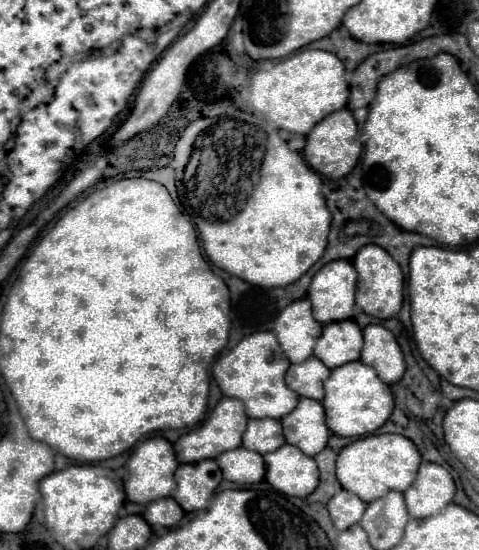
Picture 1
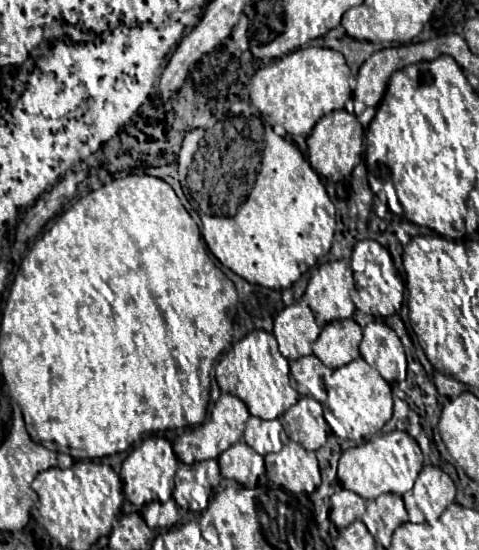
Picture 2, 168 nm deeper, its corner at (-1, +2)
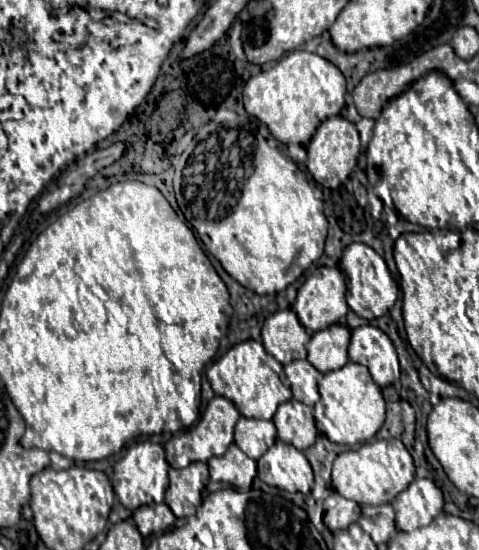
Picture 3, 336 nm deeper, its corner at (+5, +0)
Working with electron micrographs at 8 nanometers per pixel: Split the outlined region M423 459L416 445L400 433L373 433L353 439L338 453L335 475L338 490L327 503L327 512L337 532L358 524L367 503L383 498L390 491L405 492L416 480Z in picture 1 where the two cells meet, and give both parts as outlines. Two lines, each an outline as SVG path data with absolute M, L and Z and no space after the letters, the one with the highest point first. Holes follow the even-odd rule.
M373 433L353 439L338 453L335 475L339 488L349 490L365 503L383 498L390 491L405 492L416 480L423 459L416 445L400 433Z
M338 488L337 492L329 498L327 512L329 512L335 530L339 532L358 524L364 515L366 507L367 503L356 494Z

